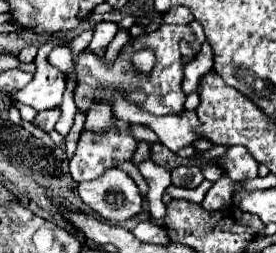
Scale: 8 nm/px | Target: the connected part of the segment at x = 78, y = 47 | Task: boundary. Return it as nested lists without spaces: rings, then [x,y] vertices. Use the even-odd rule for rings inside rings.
[[[86,29],[86,31],[82,31],[78,37],[74,37],[74,41],[70,41],[70,49],[74,51],[74,53],[78,53],[78,51],[82,51],[82,49],[86,49],[88,45],[90,45],[90,41],[92,41],[92,29]]]

